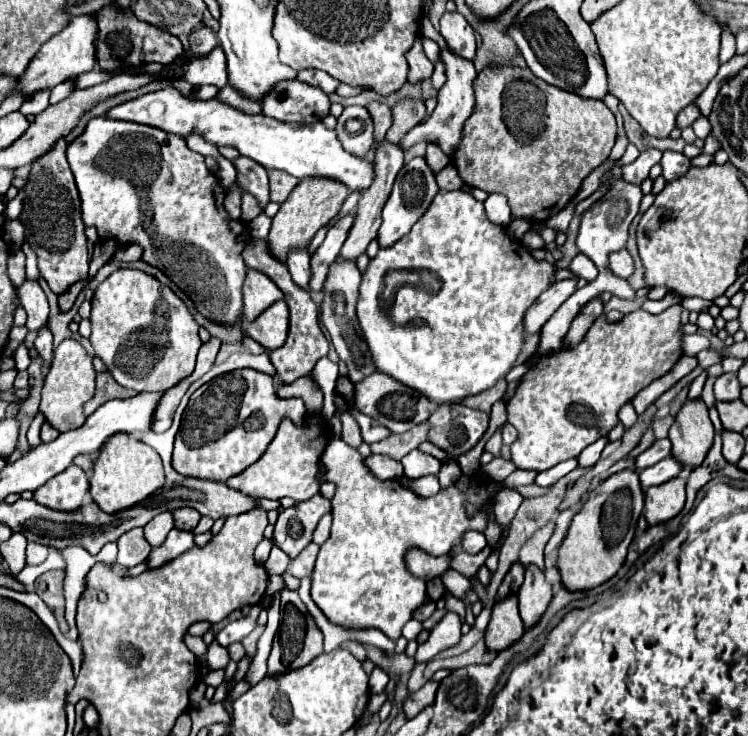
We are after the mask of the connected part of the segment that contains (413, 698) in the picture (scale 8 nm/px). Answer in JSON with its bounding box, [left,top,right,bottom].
[404,682,438,718]

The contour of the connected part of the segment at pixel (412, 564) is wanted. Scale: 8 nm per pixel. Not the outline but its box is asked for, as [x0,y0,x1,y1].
[406,546,450,582]

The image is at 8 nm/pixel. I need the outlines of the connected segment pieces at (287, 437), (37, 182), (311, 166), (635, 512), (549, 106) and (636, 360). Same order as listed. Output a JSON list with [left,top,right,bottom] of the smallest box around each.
[[226,416,328,502],[20,140,90,294],[106,86,374,190],[556,468,644,590],[450,68,616,220],[506,304,682,472]]

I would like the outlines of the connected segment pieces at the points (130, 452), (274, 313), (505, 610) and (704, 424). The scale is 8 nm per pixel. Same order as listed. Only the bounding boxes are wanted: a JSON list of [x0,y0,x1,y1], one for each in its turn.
[[90,432,164,512],[246,302,288,350],[486,594,524,650],[670,398,714,468]]

